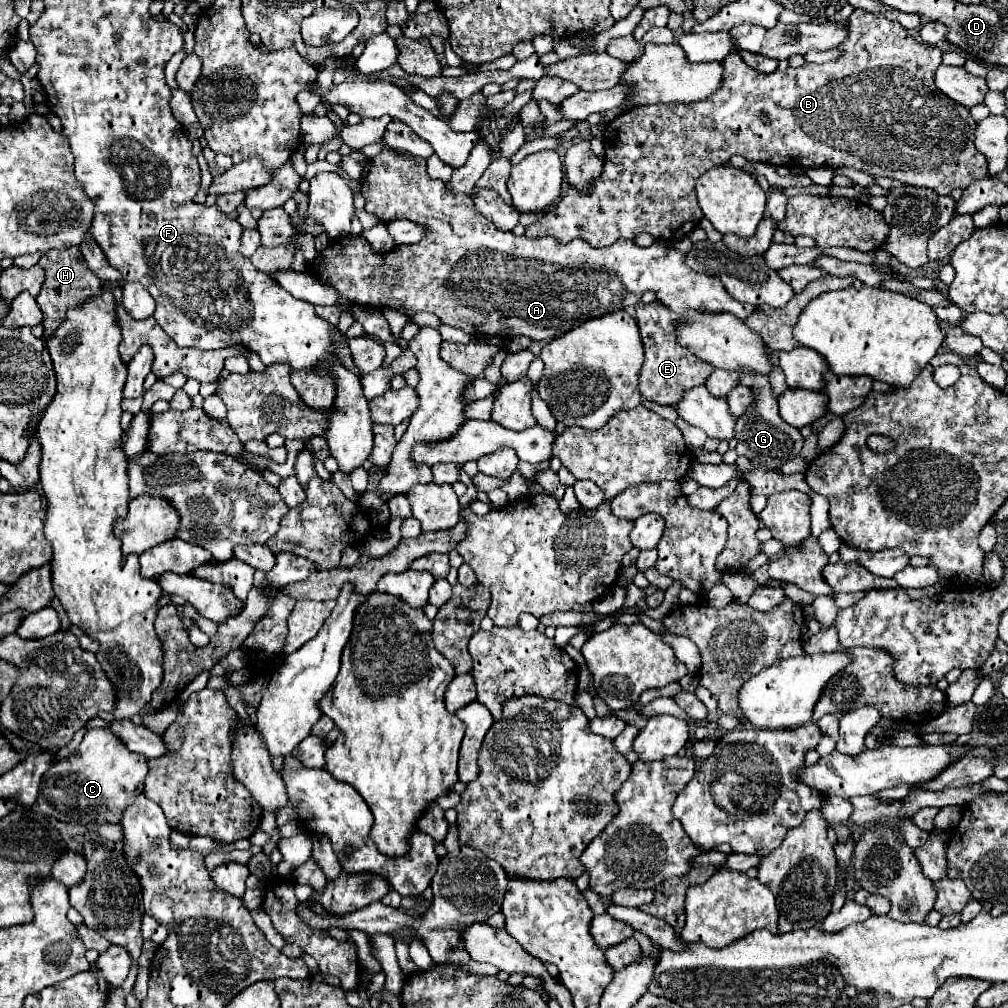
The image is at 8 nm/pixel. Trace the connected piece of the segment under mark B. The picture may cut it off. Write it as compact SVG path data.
M855 10L849 18L849 40L845 44L841 44L841 50L843 50L843 56L835 62L827 62L827 64L809 64L805 62L803 66L799 68L787 68L785 72L781 70L775 70L773 74L761 74L753 68L749 68L741 56L735 52L735 54L729 54L721 64L723 64L723 80L721 80L721 86L719 90L705 98L705 100L697 100L697 102L691 102L691 104L685 104L685 102L671 102L671 104L653 104L653 106L635 106L635 108L629 108L625 112L621 112L615 120L611 120L605 130L603 130L603 146L605 146L605 164L603 164L603 172L599 178L595 178L593 182L593 190L589 192L583 192L573 186L567 188L565 196L559 198L559 202L537 216L537 222L531 224L527 230L525 230L525 236L531 236L531 238L541 238L541 236L555 236L557 240L561 242L569 242L573 238L583 238L591 244L597 244L597 246L609 246L613 244L615 240L619 238L629 238L633 240L639 232L649 232L653 238L661 238L661 240L679 240L683 236L687 236L697 224L699 224L699 218L703 218L701 214L701 208L697 204L697 196L695 196L695 182L697 178L707 172L709 168L713 166L721 166L725 162L729 162L729 158L733 154L739 154L747 160L755 160L755 162L763 162L763 164L771 164L771 166L799 166L799 168L843 168L843 166L851 166L855 170L861 170L865 174L871 174L871 176L889 176L889 178L895 178L895 180L901 180L905 184L911 184L911 186L923 186L923 188L931 188L935 190L937 194L949 194L953 188L967 188L971 184L971 180L975 178L981 178L987 174L987 158L975 148L973 140L975 140L975 128L977 128L977 122L971 118L969 114L969 108L957 104L955 100L947 98L933 82L933 76L935 76L935 70L937 66L941 64L941 50L937 46L927 46L927 44L921 44L909 30L901 28L901 24L897 22L891 22L891 20L885 20L885 18L877 18L873 16L871 12L865 12L865 10Z

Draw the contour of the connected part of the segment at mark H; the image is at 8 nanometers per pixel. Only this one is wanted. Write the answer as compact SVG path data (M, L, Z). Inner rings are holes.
M77 246L49 250L41 256L39 264L45 270L45 282L37 296L37 304L45 314L45 318L43 318L43 326L45 326L43 338L45 338L45 336L51 336L51 332L61 324L61 320L65 316L65 308L73 306L73 304L81 304L83 300L87 300L89 296L95 296L99 292L101 280L93 272L89 272L89 266L85 264L85 258L81 256L81 250Z

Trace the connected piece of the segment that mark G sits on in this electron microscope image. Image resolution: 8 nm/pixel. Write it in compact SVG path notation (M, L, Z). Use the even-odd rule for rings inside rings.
M741 374L739 384L753 392L751 406L737 418L735 424L735 438L737 438L737 454L747 456L755 466L779 470L787 460L799 456L805 438L801 432L787 422L781 420L777 412L777 400L773 398L773 386L767 374Z

